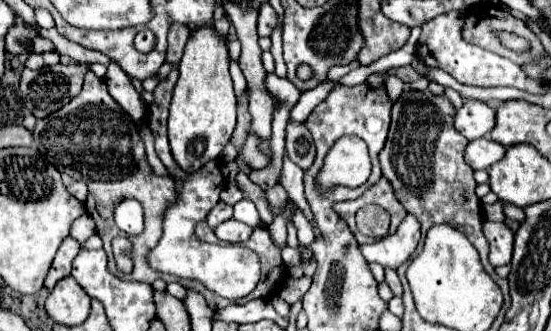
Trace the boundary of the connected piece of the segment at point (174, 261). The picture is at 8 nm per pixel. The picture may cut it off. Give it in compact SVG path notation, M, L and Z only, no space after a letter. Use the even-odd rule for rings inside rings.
M172 26L170 28L166 62L170 62L174 68L172 68L166 80L162 80L156 86L154 102L148 104L146 122L148 122L148 128L152 130L152 134L156 138L156 154L162 160L162 164L168 168L168 174L172 174L172 178L182 180L182 190L176 192L176 202L170 202L170 206L166 208L164 234L162 234L158 246L150 252L148 262L158 272L168 272L168 274L174 274L174 276L200 280L208 290L216 292L218 296L224 296L228 300L238 300L238 298L248 296L256 288L256 284L260 280L258 256L252 250L244 248L244 246L212 246L212 244L206 244L206 242L200 242L194 236L194 226L198 222L202 222L206 218L206 214L212 210L212 206L220 200L220 192L226 188L226 178L222 178L220 166L212 164L212 162L202 166L202 170L184 172L174 162L174 156L170 154L168 136L166 136L166 112L168 112L168 106L170 106L170 100L172 100L174 84L178 80L178 66L176 64L182 58L182 50L184 50L184 44L186 44L188 36L190 36L188 26Z

